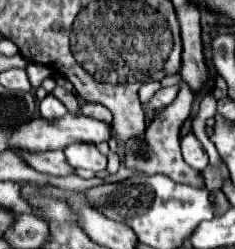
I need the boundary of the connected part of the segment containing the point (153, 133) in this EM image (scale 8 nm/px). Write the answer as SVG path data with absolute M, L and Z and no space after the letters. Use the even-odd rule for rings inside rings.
M181 83L181 91L177 95L177 99L163 111L159 111L151 125L145 129L145 133L141 137L137 137L135 141L125 141L125 167L133 169L137 173L145 173L145 175L157 175L157 173L165 173L169 175L173 181L177 183L189 183L191 187L205 187L201 181L201 173L193 171L193 167L189 167L183 157L181 157L181 147L179 147L179 131L183 127L183 123L189 119L191 115L191 105L193 105L193 93L189 91L187 83Z

